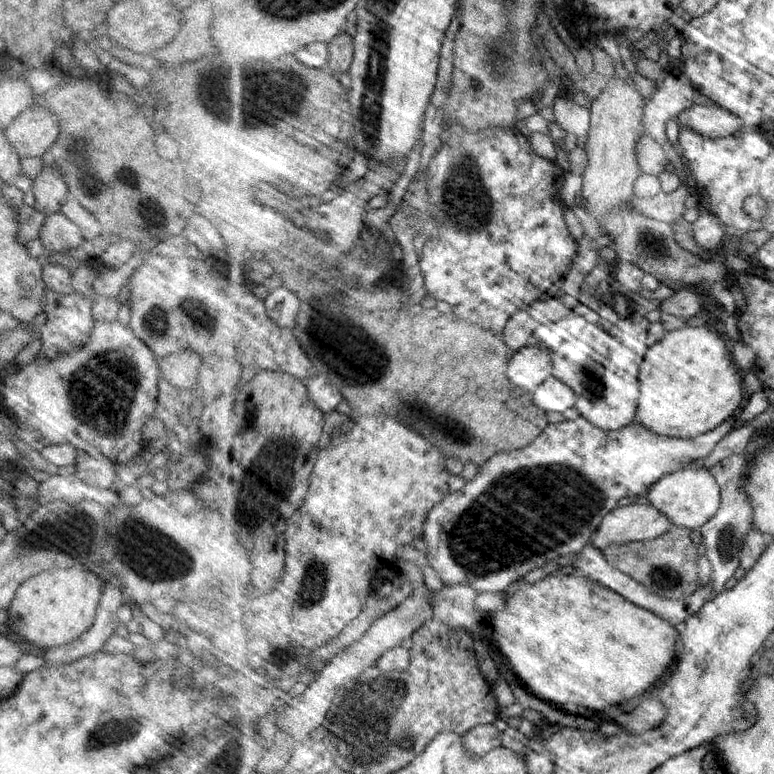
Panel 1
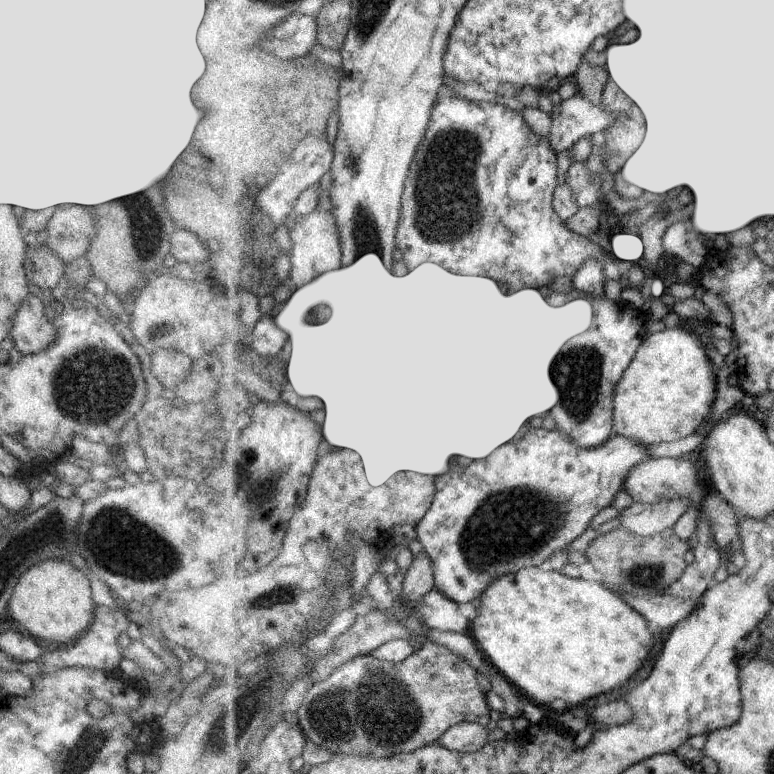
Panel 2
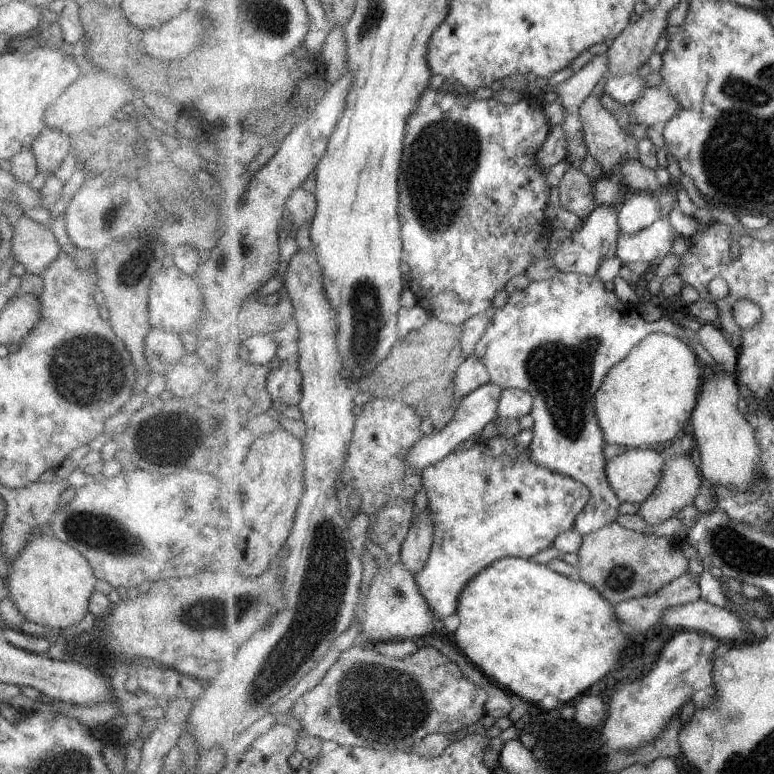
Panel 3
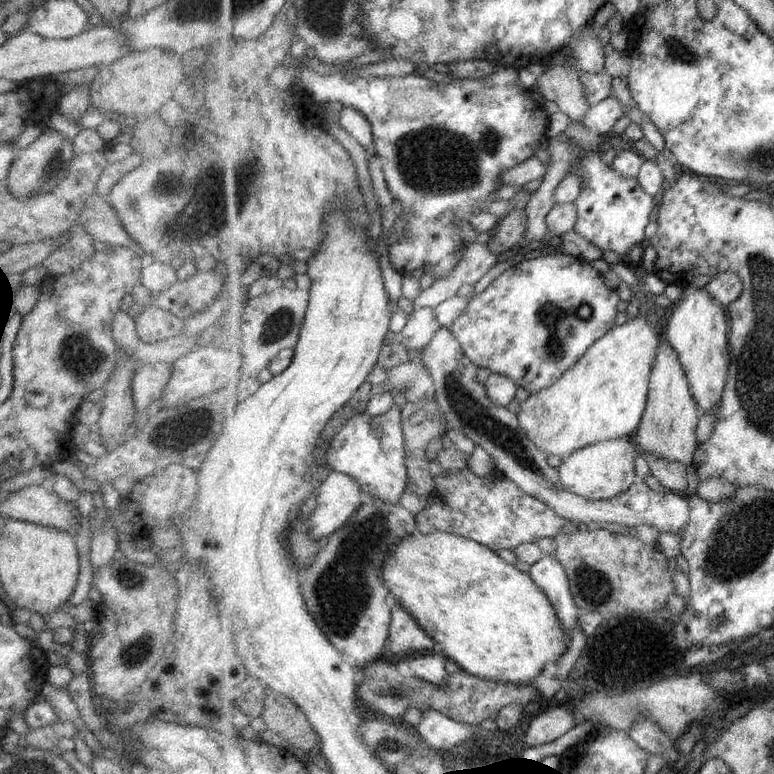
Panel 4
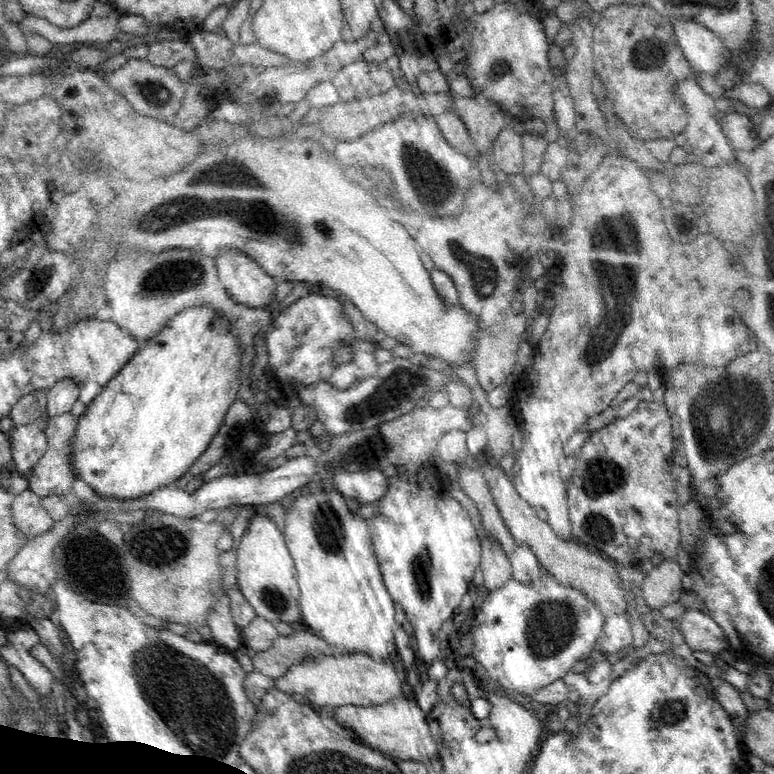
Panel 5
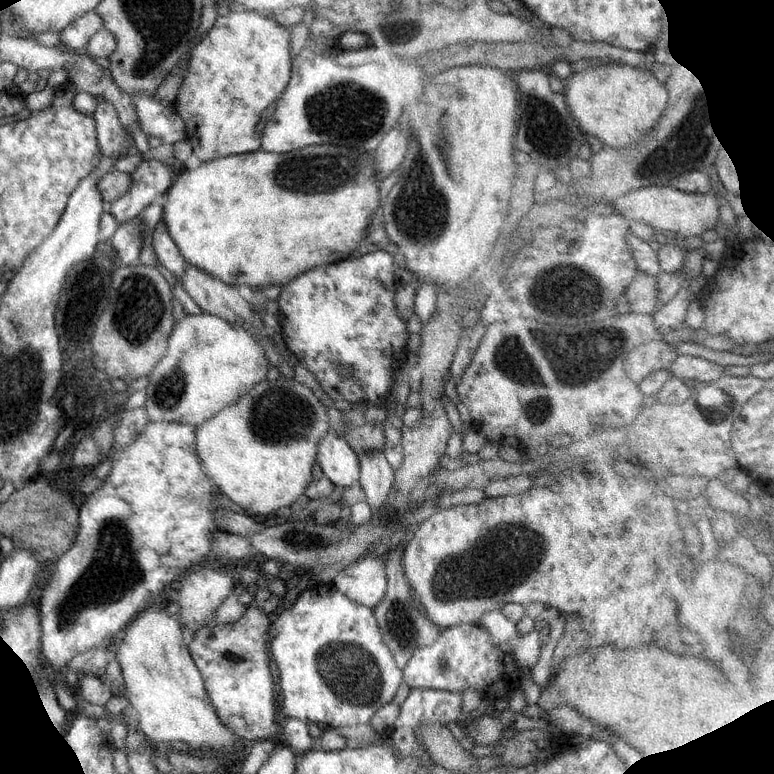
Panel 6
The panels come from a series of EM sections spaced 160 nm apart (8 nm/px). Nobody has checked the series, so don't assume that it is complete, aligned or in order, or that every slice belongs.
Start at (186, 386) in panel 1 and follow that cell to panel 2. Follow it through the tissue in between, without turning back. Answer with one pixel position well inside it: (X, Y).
(169, 369)

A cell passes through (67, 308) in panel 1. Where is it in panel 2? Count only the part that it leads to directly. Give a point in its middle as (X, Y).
(32, 331)

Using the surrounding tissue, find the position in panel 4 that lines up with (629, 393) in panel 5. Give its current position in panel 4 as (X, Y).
(344, 127)

